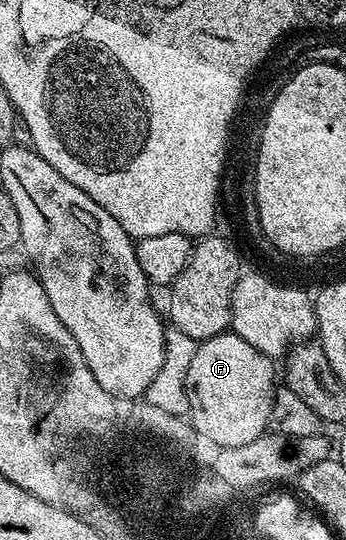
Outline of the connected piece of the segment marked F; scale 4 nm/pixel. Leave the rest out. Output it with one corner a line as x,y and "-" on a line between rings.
223,333
201,340
192,357
192,365
188,365
188,419
218,449
239,447
248,445
248,441
256,441
256,437
267,434
270,426
270,410
276,390
274,367
275,360
252,349
252,345
248,345
248,341
239,335

